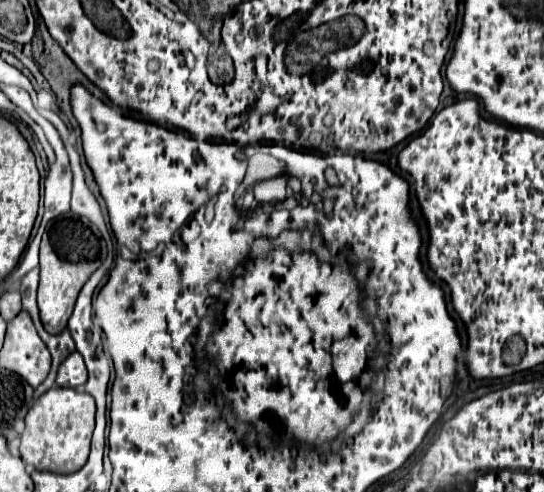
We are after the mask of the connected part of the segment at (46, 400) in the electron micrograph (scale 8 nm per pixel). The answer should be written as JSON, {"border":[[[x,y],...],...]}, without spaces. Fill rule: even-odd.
{"border":[[[51,387],[43,393],[25,417],[25,431],[21,435],[21,459],[39,471],[75,473],[89,457],[91,435],[95,429],[95,401],[79,389]]]}

